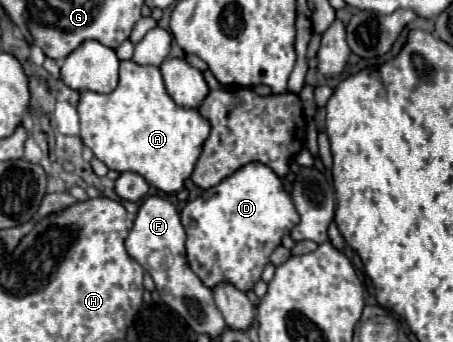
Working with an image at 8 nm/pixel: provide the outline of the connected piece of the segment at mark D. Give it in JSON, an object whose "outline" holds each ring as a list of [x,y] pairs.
{"outline":[[[260,162],[246,164],[222,180],[222,184],[188,201],[180,218],[188,234],[188,262],[200,280],[208,288],[214,288],[218,282],[232,282],[244,292],[260,280],[268,254],[298,224],[298,212],[290,194],[284,190],[280,178]]]}

